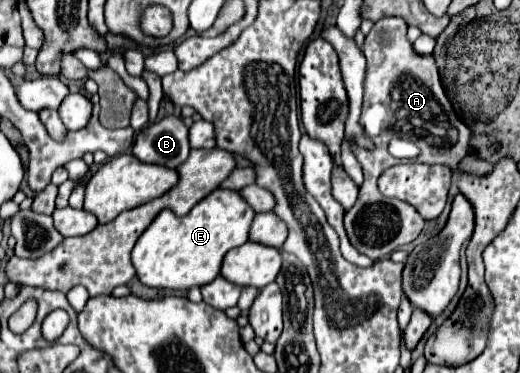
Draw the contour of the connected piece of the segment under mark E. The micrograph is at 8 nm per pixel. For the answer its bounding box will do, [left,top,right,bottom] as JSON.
[131,189,255,291]

